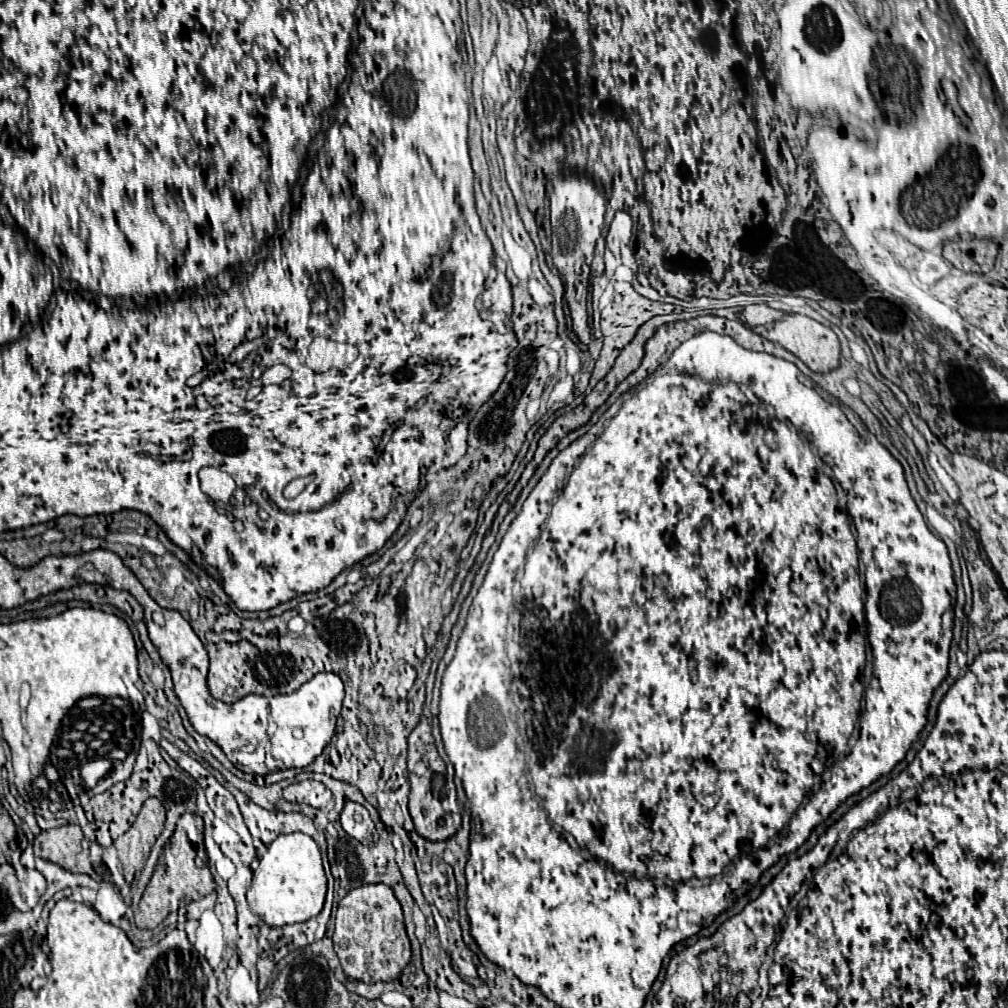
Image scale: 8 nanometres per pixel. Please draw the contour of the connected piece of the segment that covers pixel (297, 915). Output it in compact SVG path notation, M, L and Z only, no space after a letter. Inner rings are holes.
M288 833L280 835L260 859L258 869L253 871L252 885L247 890L246 898L250 909L268 925L290 925L302 923L310 917L316 917L322 911L327 892L327 878L322 867L322 857L316 841L306 833Z

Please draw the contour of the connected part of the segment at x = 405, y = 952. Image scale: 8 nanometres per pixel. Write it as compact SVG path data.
M362 885L350 891L338 905L336 913L336 929L334 929L334 951L340 957L340 965L344 973L356 981L376 983L376 981L392 981L410 961L410 941L402 921L402 909L386 885Z

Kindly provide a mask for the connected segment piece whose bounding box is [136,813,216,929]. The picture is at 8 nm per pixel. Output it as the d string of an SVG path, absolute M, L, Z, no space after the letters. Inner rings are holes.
M192 813L183 814L177 821L175 831L170 841L164 845L154 875L140 899L136 911L136 927L138 929L154 929L160 925L170 911L174 911L174 895L186 895L188 901L198 901L204 895L212 893L216 883L206 865L207 855L204 845L204 822L201 817ZM166 869L170 875L166 875Z

